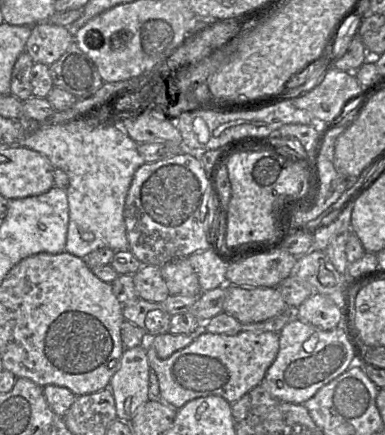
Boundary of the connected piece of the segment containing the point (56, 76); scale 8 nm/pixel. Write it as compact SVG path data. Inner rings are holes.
M75 42L49 66L49 73L54 87L77 98L93 95L104 84L95 64Z

